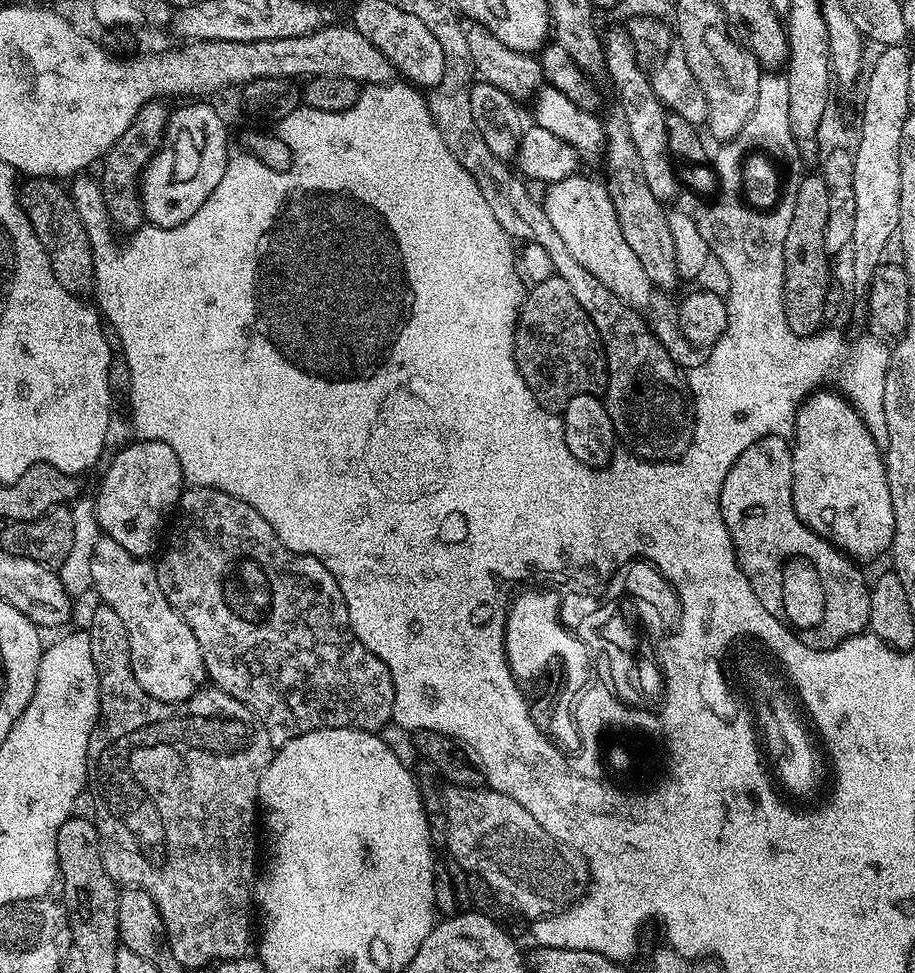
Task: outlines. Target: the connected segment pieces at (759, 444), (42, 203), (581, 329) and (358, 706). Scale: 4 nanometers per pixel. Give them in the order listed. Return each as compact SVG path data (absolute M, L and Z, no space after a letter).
M764 436L746 450L742 450L738 462L734 462L734 466L730 466L730 474L726 474L726 478L722 482L722 494L720 495L722 522L726 522L726 530L730 534L732 545L736 551L736 560L740 564L740 569L746 574L750 586L754 586L754 594L758 594L758 602L762 602L762 606L766 606L766 610L770 614L774 614L774 618L778 618L778 622L786 625L806 646L836 648L843 640L861 635L868 628L868 619L870 618L870 594L868 590L870 584L867 579L864 581L864 576L860 573L861 565L857 561L841 552L840 549L835 548L829 540L823 540L817 532L811 532L798 518L798 514L792 505L792 454L791 451L788 451L789 446L789 441L785 437Z
M31 177L26 183L28 184L23 183L19 187L18 199L28 221L31 222L31 228L50 258L50 266L54 270L54 278L58 278L58 286L62 286L62 290L72 296L87 297L87 292L89 295L93 291L96 282L92 261L93 248L90 246L87 229L76 215L69 191L51 177Z
M553 274L546 282L538 282L527 289L520 313L516 319L516 337L514 338L516 365L522 374L525 386L534 394L540 407L549 410L562 410L578 394L600 396L608 387L608 363L604 357L604 344L600 341L594 322L578 306L574 290L561 276Z
M185 487L174 516L175 520L171 525L166 547L159 553L160 560L158 559L156 564L158 586L162 586L162 594L166 594L166 602L170 602L170 606L178 610L186 626L194 630L194 638L198 638L198 650L202 650L202 662L207 679L226 694L238 698L238 702L245 704L255 714L256 721L266 730L273 749L281 748L283 744L302 734L323 728L357 728L360 732L379 733L384 730L380 728L390 724L394 710L394 682L390 670L386 662L382 662L382 658L375 656L370 649L362 646L360 640L356 639L348 621L342 590L334 574L330 574L330 570L326 570L326 566L322 566L318 558L292 552L281 542L278 534L274 534L270 522L266 522L266 518L262 518L262 514L254 510L254 506L217 488Z

